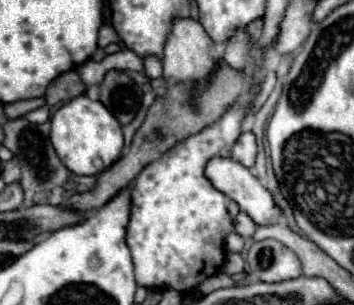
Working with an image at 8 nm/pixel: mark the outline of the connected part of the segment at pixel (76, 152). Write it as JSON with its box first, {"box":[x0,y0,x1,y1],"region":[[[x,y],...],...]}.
{"box":[49,94,123,176],"region":[[[85,94],[63,104],[53,114],[49,138],[51,138],[55,152],[59,154],[61,162],[73,174],[97,176],[103,170],[107,170],[121,156],[121,150],[123,150],[121,124],[115,120],[115,116],[99,100],[91,100]]]}

